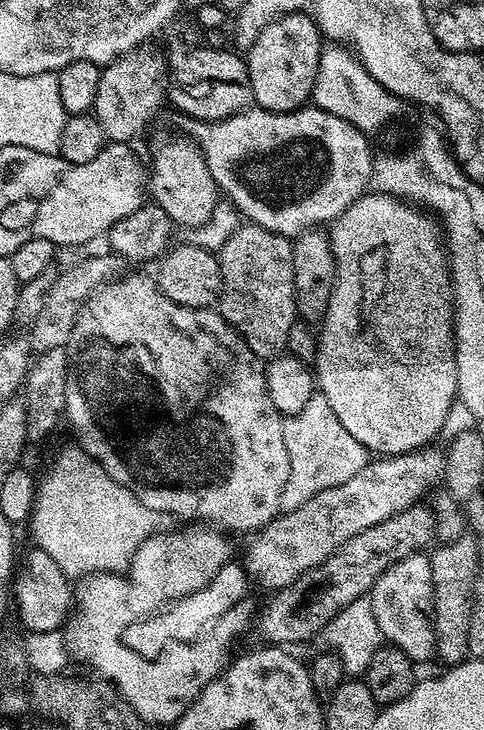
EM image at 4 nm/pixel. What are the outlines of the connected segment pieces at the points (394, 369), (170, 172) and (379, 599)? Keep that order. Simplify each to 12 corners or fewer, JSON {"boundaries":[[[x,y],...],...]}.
{"boundaries":[[[427,211],[331,225],[314,384],[369,453],[457,403],[452,274]],[[187,138],[157,146],[146,184],[173,225],[212,219],[218,189]],[[394,561],[370,603],[381,637],[413,662],[436,652],[432,561]]]}

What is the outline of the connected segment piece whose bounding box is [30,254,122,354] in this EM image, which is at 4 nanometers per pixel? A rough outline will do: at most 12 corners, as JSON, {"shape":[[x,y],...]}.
{"shape":[[115,254],[61,271],[30,325],[39,354],[67,345],[81,304],[121,271]]}

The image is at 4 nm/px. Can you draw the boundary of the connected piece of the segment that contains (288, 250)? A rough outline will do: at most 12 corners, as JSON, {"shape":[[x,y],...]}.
{"shape":[[241,223],[218,311],[258,358],[296,315],[292,240]]}

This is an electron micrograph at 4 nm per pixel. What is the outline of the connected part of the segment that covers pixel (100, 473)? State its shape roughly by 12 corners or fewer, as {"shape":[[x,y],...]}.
{"shape":[[79,446],[38,484],[33,545],[70,578],[125,571],[167,515]]}

